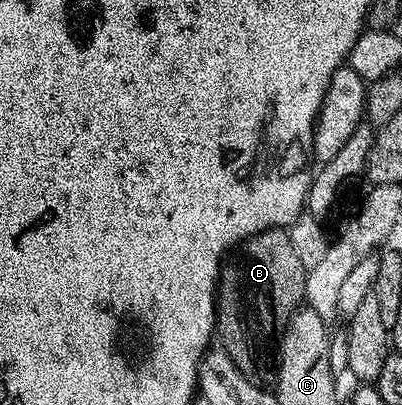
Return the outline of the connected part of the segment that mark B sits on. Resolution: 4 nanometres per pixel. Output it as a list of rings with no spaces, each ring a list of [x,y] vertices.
[[[283,228],[240,242],[220,269],[217,338],[233,364],[257,386],[271,388],[279,380],[279,348],[291,317],[304,305],[307,272]]]

